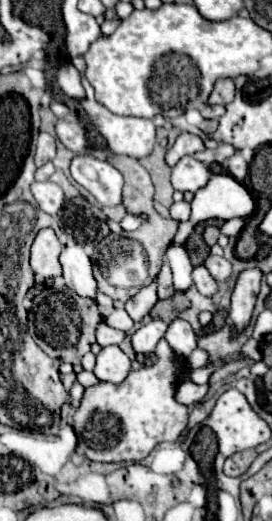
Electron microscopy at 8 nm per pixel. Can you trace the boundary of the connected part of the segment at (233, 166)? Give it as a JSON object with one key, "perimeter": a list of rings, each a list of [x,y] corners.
{"perimeter":[[[238,151],[228,159],[228,171],[238,181],[244,181],[248,177],[248,163],[244,161],[244,157]]]}

